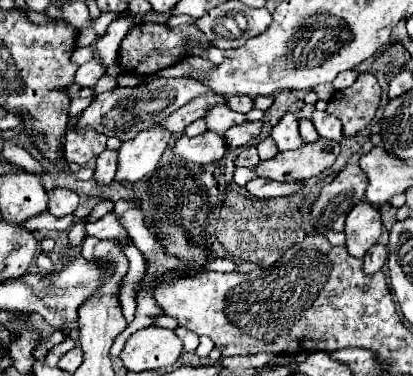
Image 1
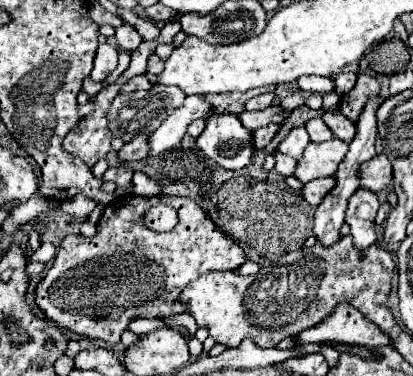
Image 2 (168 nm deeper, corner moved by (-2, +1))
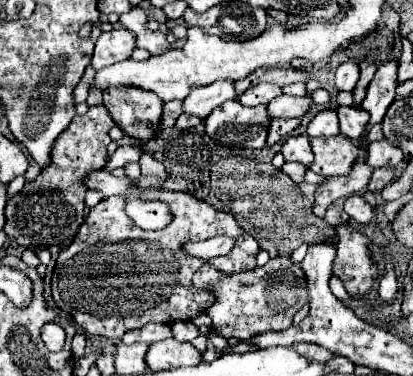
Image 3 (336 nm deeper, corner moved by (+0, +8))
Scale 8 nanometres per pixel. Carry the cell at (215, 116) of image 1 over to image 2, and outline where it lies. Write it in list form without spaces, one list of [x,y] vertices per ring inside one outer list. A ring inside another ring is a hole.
[[[268,107],[268,109],[262,109],[262,111],[242,111],[238,115],[240,123],[248,129],[258,129],[258,127],[264,127],[264,125],[270,125],[270,123],[282,123],[286,117],[286,113],[282,115],[282,109],[280,107]]]

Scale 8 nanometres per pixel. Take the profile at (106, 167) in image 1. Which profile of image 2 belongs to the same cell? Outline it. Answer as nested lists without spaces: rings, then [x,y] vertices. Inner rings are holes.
[[[136,135],[136,139],[132,139],[130,143],[126,143],[118,151],[118,159],[122,163],[140,161],[140,159],[146,159],[146,155],[148,155],[148,135]]]

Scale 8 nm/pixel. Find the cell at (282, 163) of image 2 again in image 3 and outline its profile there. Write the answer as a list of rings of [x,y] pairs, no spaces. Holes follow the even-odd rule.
[[[286,162],[286,164],[282,166],[282,170],[292,178],[292,182],[294,182],[296,186],[300,186],[300,184],[304,182],[304,172],[306,172],[306,168],[304,168],[302,164],[298,164],[298,162]]]

